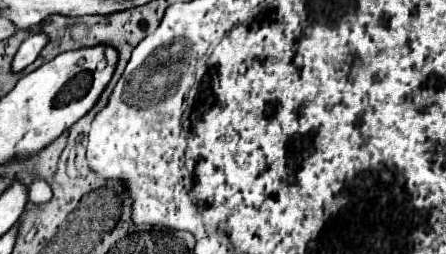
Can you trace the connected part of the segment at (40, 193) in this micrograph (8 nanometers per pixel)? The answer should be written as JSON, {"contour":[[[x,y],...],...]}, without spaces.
{"contour":[[[34,181],[32,183],[32,189],[30,189],[30,201],[40,205],[40,203],[46,203],[52,199],[52,189],[48,183],[44,181]]]}

